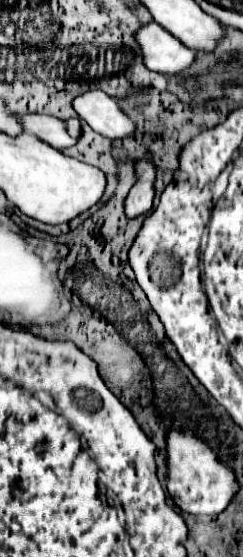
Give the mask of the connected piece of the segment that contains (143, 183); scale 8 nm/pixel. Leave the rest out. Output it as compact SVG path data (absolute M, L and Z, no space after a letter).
M138 162L136 170L140 174L138 182L132 186L132 190L126 196L124 202L124 214L128 220L134 220L142 214L146 214L152 208L154 200L154 166L148 162Z

